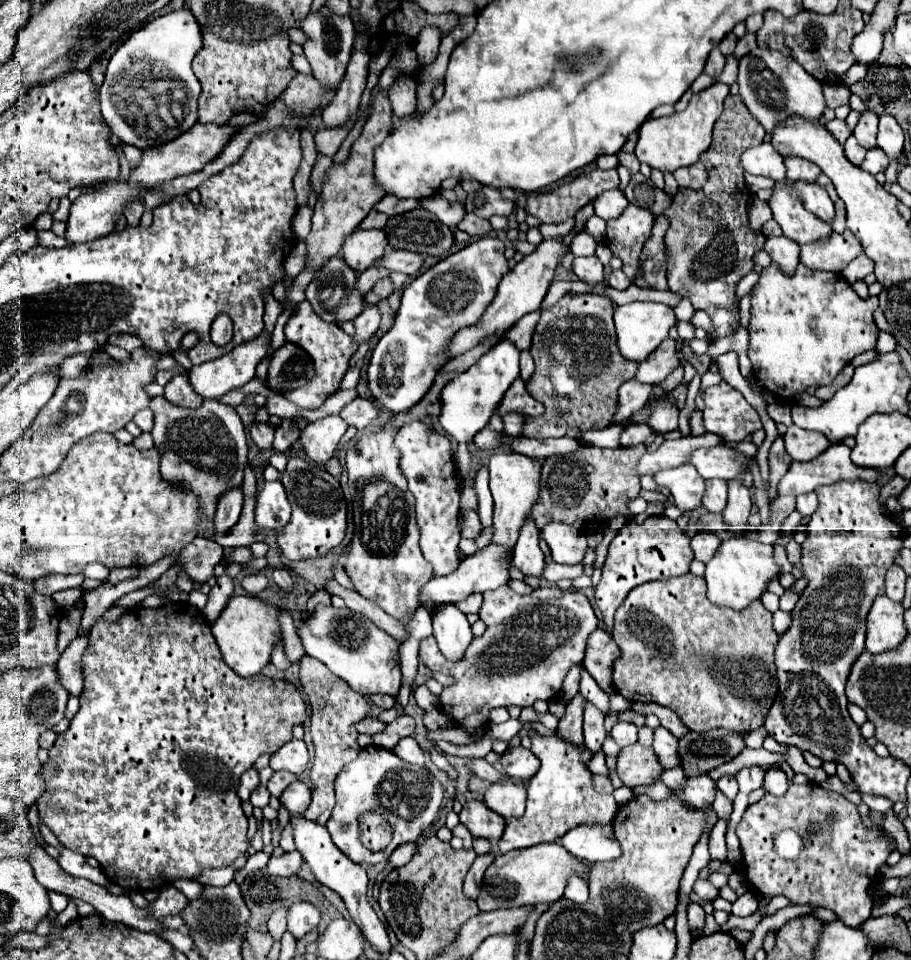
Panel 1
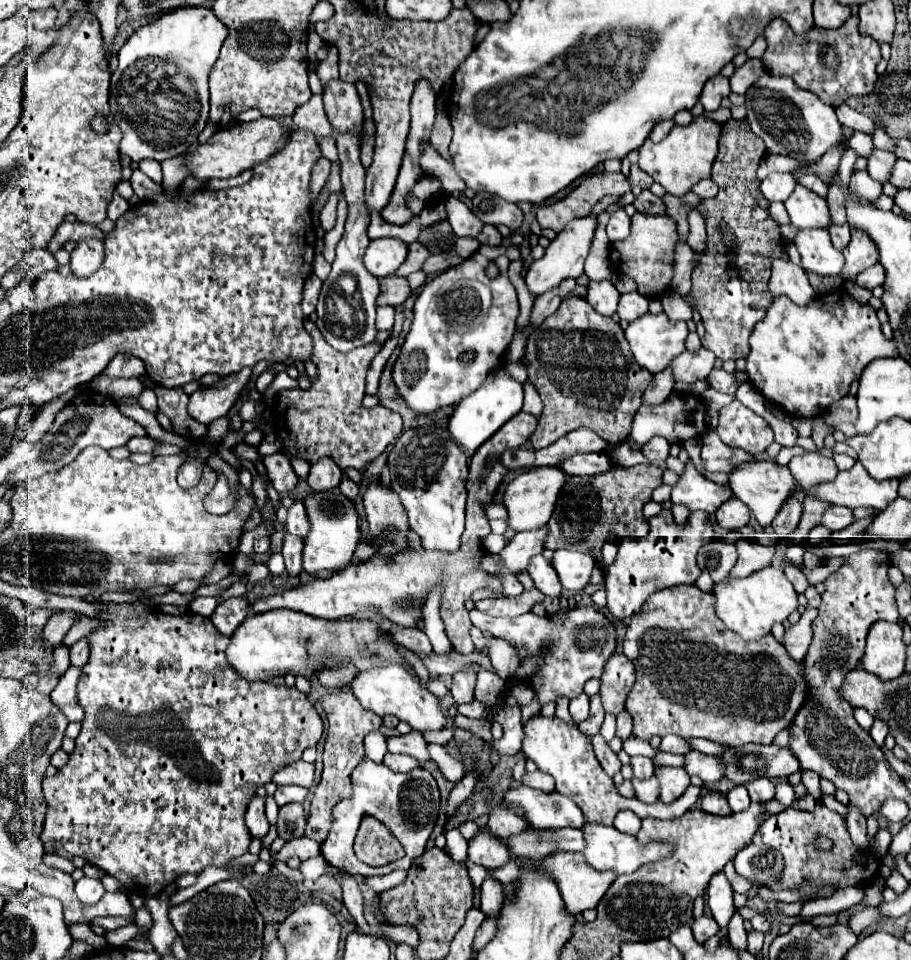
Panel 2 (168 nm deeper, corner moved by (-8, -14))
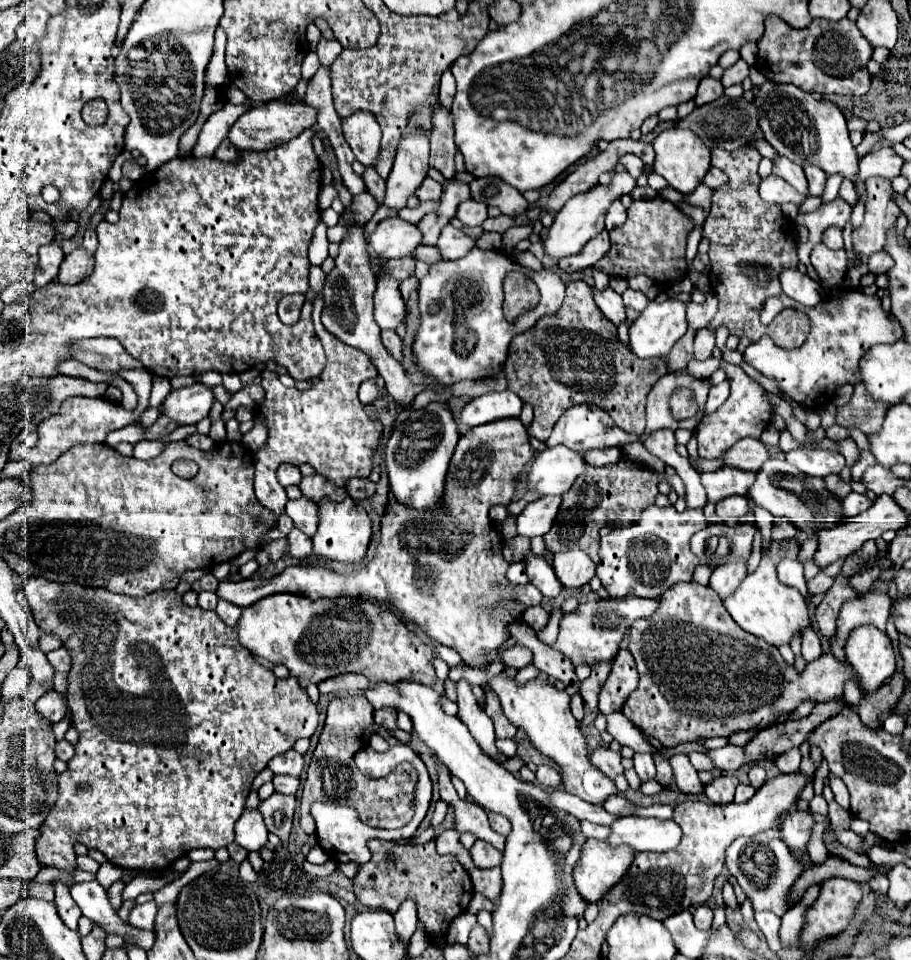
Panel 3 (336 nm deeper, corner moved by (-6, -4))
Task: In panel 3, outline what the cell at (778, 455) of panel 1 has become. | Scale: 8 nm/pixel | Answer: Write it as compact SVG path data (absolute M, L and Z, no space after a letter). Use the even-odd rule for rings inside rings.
M780 518L774 522L772 526L772 540L784 540L784 538L790 538L790 536L796 536L796 526L786 520L786 518Z

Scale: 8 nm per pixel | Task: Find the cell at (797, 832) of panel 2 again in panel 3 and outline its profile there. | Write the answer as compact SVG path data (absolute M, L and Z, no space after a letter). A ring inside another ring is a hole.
M788 810L780 822L778 830L782 834L782 842L796 854L806 854L808 842L812 836L812 826L816 824L812 810Z

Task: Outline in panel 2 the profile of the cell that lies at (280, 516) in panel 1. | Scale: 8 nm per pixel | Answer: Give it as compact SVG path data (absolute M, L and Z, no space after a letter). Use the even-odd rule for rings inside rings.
M296 500L290 508L288 508L288 516L286 516L286 530L294 536L306 538L308 530L310 530L310 520L306 518L306 508L304 502Z

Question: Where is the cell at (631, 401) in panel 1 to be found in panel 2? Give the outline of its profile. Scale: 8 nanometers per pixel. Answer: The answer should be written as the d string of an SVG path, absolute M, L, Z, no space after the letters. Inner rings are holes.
M666 368L654 376L652 384L644 392L644 404L662 404L666 396L672 394L672 390L674 390L674 376L672 370Z

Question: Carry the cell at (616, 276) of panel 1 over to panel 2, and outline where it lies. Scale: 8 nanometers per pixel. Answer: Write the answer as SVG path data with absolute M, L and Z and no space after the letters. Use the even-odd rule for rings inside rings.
M630 292L630 294L622 294L620 296L620 304L618 304L618 316L620 320L632 322L640 316L644 316L648 312L648 298L638 294L638 292Z

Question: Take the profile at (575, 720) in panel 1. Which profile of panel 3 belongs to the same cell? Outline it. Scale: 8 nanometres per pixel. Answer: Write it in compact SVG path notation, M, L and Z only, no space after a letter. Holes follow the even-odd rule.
M612 662L596 664L596 668L592 668L592 674L580 684L580 696L582 696L584 704L594 714L598 714L598 694L600 694L600 688L604 686L604 680L606 680L608 672L610 672L610 666L612 666Z

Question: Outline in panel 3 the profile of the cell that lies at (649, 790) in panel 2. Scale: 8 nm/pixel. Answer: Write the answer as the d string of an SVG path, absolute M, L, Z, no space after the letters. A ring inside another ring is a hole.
M662 758L662 764L658 766L656 782L658 782L658 784L662 784L664 788L666 788L666 786L672 782L672 770L670 770L670 764L668 764L668 760L664 760L664 758Z

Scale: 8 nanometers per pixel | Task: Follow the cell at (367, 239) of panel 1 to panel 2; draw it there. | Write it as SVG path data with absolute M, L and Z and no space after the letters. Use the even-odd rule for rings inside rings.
M378 238L372 240L368 246L364 254L364 266L376 278L384 278L398 270L398 266L406 260L406 254L408 254L406 242L398 238Z

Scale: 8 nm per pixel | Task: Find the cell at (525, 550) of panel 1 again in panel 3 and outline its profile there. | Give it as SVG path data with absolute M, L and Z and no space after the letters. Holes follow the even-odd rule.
M530 556L526 560L526 572L530 582L548 598L556 598L562 590L560 580L554 574L552 564L548 564L542 556Z

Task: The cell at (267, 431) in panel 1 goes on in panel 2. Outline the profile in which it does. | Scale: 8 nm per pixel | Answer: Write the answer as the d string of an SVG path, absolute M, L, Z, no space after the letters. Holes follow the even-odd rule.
M272 454L262 458L266 470L268 470L268 478L272 482L272 486L276 488L278 494L288 494L296 488L298 484L298 476L290 466L290 460L284 454Z

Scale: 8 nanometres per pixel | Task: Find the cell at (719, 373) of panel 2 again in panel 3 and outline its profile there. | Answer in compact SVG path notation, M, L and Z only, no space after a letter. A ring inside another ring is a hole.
M728 362L722 364L722 370L730 380L730 396L714 414L702 418L698 424L698 456L702 458L720 458L738 440L760 438L772 418L772 408L764 396L764 388L756 380L752 380L740 366Z

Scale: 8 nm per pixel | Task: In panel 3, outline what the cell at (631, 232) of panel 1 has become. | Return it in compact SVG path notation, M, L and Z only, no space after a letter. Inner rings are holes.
M654 198L654 200L634 200L632 206L628 208L628 220L616 228L610 230L610 250L608 254L596 264L596 268L604 270L610 276L620 276L620 278L632 278L636 274L644 274L650 280L654 280L660 286L666 286L674 280L680 280L682 276L688 274L686 268L686 238L692 230L692 220L688 220L688 216L684 216L672 202L666 202L662 198Z

